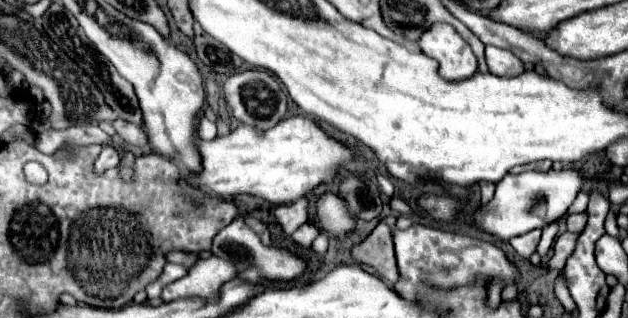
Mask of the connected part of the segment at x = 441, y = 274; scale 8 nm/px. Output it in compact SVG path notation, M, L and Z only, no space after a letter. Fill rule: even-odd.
M412 224L408 230L394 230L394 246L396 246L396 260L400 274L408 278L414 270L420 270L422 278L426 278L428 282L440 288L456 288L468 284L478 272L486 276L488 282L492 282L494 276L500 276L504 286L510 280L516 280L518 276L518 270L510 264L510 260L504 256L504 252L498 246L472 236L462 236L422 224Z

